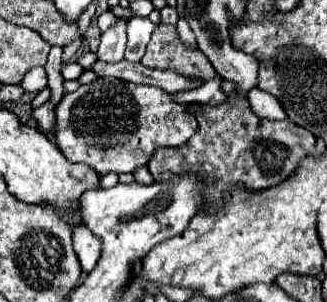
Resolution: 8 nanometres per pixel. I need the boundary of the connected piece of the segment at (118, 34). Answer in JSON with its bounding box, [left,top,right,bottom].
[97,18,127,62]

